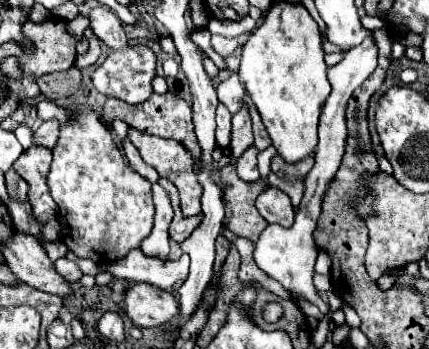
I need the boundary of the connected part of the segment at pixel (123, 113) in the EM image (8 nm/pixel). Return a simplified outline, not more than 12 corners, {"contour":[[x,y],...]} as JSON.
{"contour":[[167,92],[131,106],[107,100],[103,120],[189,148],[195,172],[201,148],[191,106]]}

